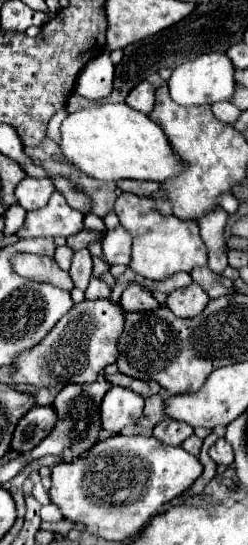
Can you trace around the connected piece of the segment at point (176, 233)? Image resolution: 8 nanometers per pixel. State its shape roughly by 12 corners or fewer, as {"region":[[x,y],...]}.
{"region":[[122,193],[130,269],[150,281],[208,263],[198,223],[162,197]]}

